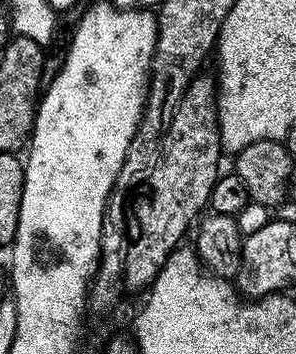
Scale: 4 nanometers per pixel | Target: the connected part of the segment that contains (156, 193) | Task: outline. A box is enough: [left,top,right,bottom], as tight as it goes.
[123,72,223,291]

